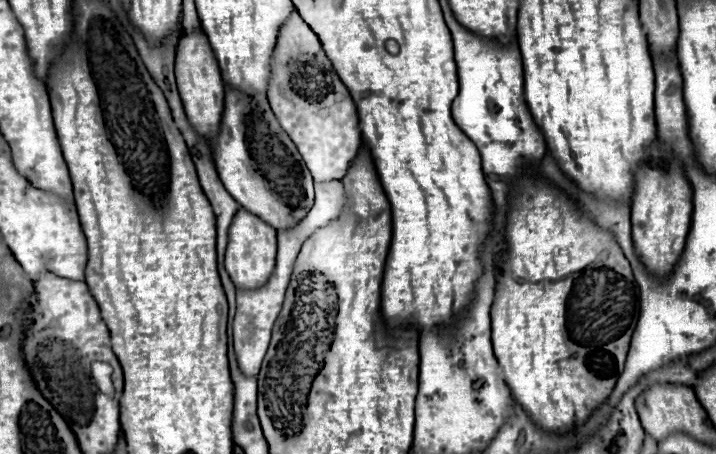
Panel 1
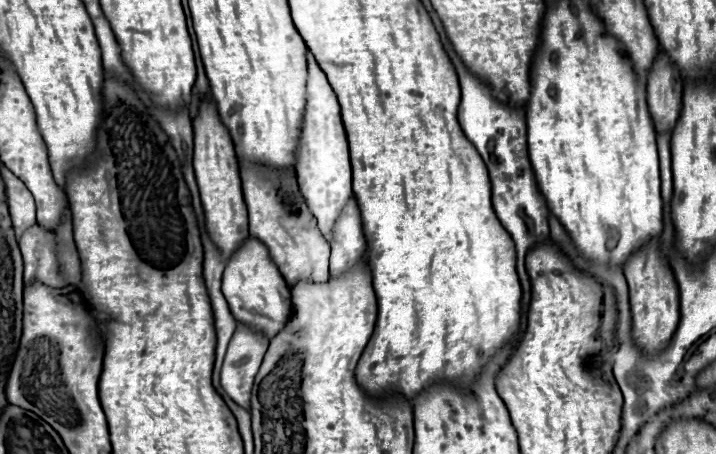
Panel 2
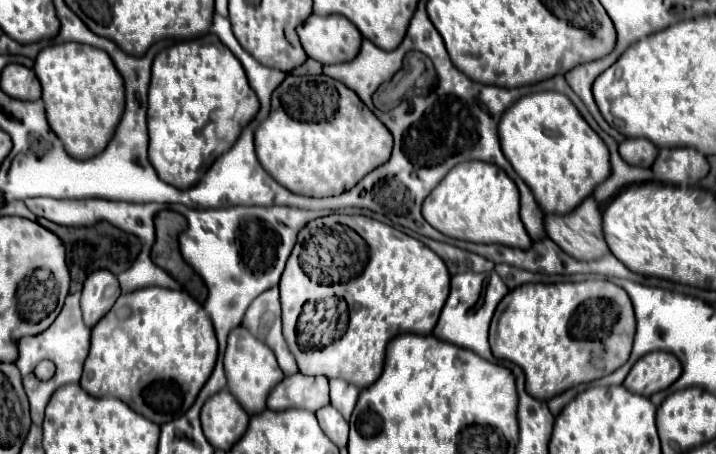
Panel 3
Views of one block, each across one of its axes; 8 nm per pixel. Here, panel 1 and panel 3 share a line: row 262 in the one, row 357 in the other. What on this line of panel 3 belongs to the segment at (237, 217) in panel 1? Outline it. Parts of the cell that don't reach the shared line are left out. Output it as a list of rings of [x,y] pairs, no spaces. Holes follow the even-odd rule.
[[[238,326],[230,336],[228,336],[228,350],[224,356],[224,368],[226,368],[226,380],[228,380],[228,392],[234,394],[234,398],[244,406],[244,410],[254,416],[266,410],[266,398],[272,392],[272,386],[276,386],[284,374],[272,354],[272,350],[256,340],[246,328]]]

